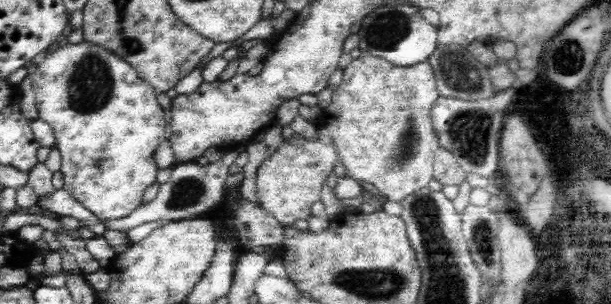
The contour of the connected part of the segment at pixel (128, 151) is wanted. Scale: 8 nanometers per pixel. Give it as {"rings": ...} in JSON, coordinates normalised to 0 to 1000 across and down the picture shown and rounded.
{"rings":[[[139,135],[90,151],[61,217],[52,263],[62,388],[83,418],[90,454],[83,487],[92,487],[100,516],[101,618],[164,727],[214,704],[237,625],[257,599],[260,556],[250,510],[277,438],[265,349],[255,329],[259,309],[203,194],[172,155]]]}

